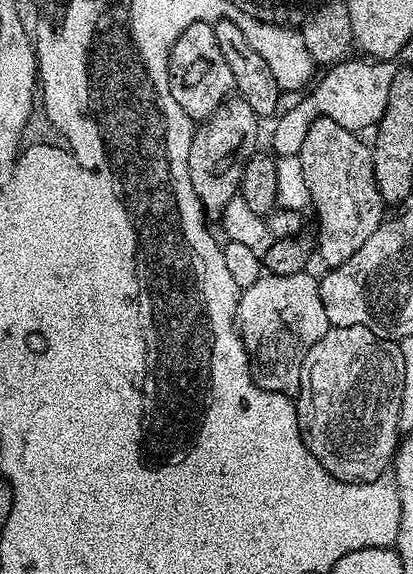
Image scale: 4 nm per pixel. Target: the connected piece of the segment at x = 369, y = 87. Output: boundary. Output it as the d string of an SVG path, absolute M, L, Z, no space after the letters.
M345 59L331 66L320 83L306 97L281 112L272 135L272 145L275 149L273 152L277 156L297 156L302 143L305 142L306 132L320 117L332 119L340 127L355 133L362 133L362 130L368 128L371 130L379 124L389 102L390 85L396 74L397 64L393 60L352 60Z

